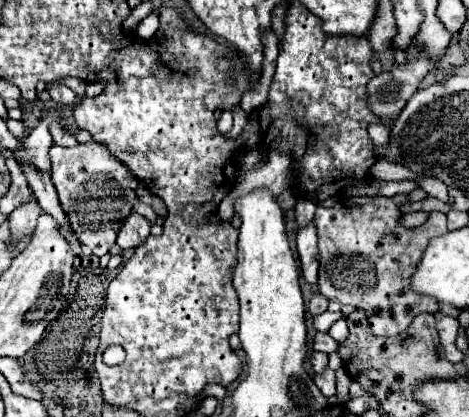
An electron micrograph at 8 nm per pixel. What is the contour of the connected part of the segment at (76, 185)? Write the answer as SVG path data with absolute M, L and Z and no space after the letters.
M78 143L72 149L52 145L52 179L58 191L60 203L74 227L74 235L80 243L88 245L94 255L102 257L108 253L108 247L114 245L120 221L132 211L132 201L136 199L136 179L128 169L114 159L114 155L100 143Z

